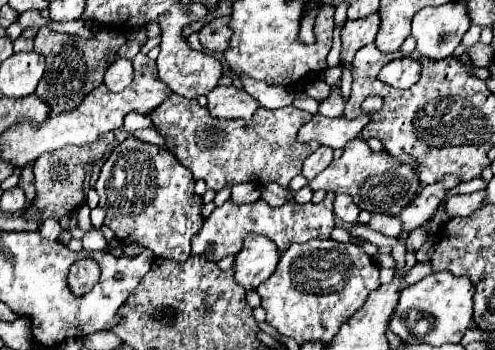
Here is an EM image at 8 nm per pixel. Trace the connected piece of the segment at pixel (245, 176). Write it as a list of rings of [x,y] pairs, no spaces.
[[[171,94],[169,100],[165,100],[155,112],[149,116],[153,120],[155,130],[165,138],[167,148],[173,152],[173,156],[191,170],[193,178],[199,180],[203,178],[211,190],[221,190],[225,184],[239,184],[239,182],[253,182],[259,180],[261,184],[267,182],[279,182],[281,186],[287,188],[289,180],[297,174],[301,174],[301,166],[311,156],[319,144],[299,144],[295,140],[295,132],[311,120],[311,114],[295,108],[295,106],[285,106],[279,110],[267,110],[267,108],[257,108],[255,116],[251,120],[215,120],[209,116],[207,108],[199,106],[197,100],[189,100],[177,94]]]

